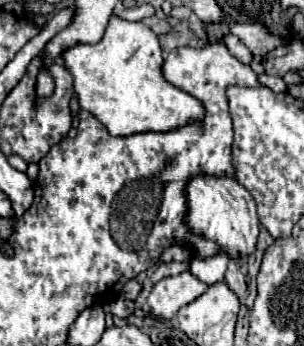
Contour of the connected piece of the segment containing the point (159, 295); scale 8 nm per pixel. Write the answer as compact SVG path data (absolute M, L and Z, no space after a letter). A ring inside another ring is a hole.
M188 270L178 276L166 276L154 284L148 296L148 306L154 316L170 320L182 306L196 300L206 288L208 286Z

